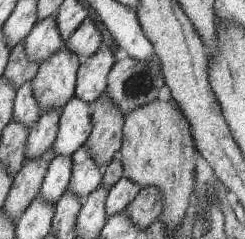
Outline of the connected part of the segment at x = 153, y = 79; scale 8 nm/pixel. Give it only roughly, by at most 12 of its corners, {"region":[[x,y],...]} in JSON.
{"region":[[157,56],[111,68],[105,93],[126,116],[157,99]]}

